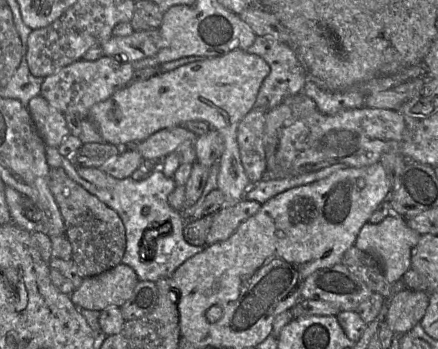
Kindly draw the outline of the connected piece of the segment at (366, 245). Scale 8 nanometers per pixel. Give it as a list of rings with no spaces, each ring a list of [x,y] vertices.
[[[389,215],[379,224],[366,223],[362,226],[355,241],[355,246],[370,255],[379,263],[388,284],[393,285],[411,268],[411,253],[421,235],[411,229],[406,219],[397,215]]]

